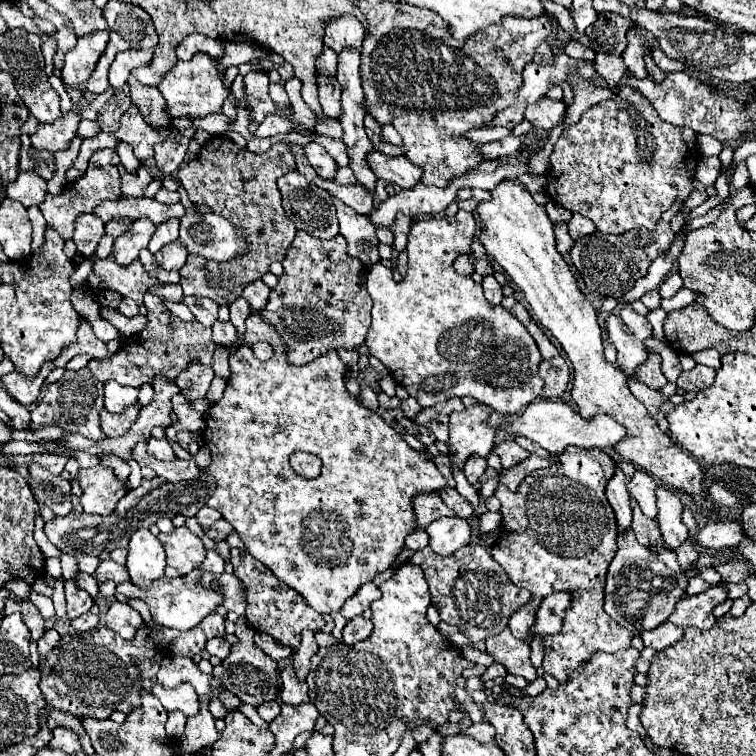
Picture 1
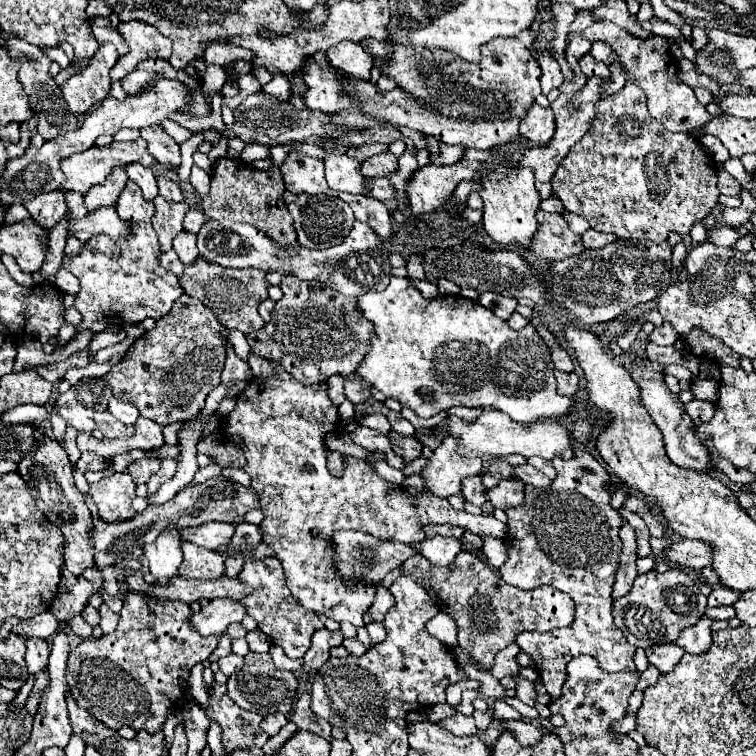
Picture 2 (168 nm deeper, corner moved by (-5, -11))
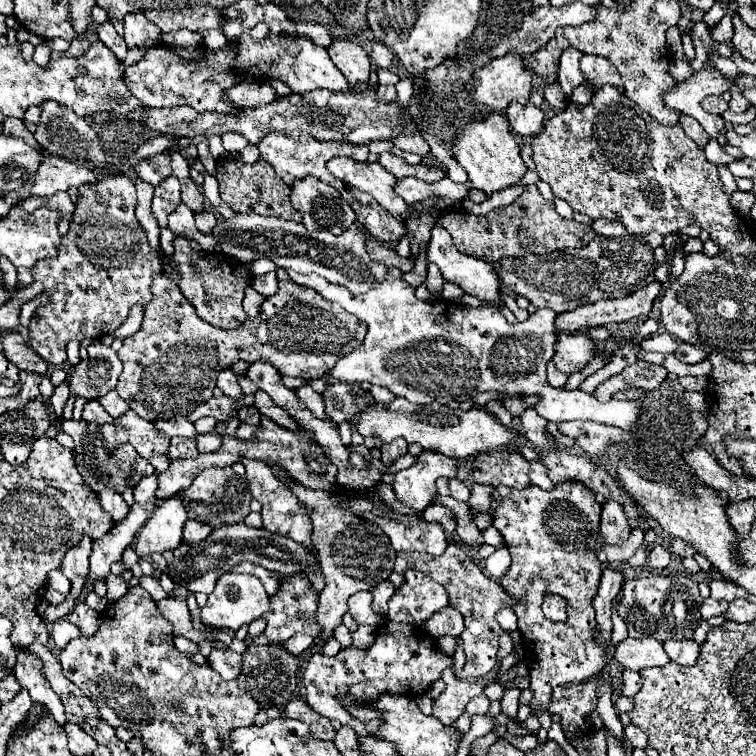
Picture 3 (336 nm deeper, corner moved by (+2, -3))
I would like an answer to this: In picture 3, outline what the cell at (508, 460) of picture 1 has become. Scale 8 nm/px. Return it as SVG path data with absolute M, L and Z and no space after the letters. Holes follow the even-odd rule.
M531 462L531 470L529 470L529 478L531 478L531 484L543 488L543 490L551 490L555 484L549 480L547 476L547 468L541 464L541 462Z

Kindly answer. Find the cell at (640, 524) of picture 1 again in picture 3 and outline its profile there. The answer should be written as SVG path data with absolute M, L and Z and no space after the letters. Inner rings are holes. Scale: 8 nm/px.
M607 500L603 504L601 514L601 534L605 536L605 544L621 544L631 534L631 526L623 512L623 506L615 500Z

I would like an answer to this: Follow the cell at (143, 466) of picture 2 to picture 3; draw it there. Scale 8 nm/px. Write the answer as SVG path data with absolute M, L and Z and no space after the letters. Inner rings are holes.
M61 420L61 430L73 438L77 468L79 468L85 484L95 492L105 490L105 488L117 488L119 492L123 492L125 484L137 484L143 476L149 476L155 472L155 468L145 458L141 458L133 450L131 444L121 444L115 450L111 450L111 454L107 456L107 452L103 450L103 440L97 434L95 424L89 424L83 420Z

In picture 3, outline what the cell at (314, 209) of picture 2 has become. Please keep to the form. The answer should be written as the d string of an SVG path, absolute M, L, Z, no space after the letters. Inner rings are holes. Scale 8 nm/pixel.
M311 176L297 180L295 186L291 186L289 200L303 216L303 226L307 230L343 234L355 220L353 208L339 196L339 192Z

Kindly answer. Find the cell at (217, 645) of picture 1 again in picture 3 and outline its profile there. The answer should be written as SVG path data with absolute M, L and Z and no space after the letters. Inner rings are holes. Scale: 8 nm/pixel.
M213 650L209 656L209 666L221 674L223 680L235 680L241 672L241 654L231 650Z

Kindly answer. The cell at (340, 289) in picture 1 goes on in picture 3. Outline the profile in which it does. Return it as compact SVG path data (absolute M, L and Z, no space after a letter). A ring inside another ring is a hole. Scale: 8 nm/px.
M277 268L275 274L279 280L277 294L269 296L263 302L261 314L257 318L247 318L243 326L235 330L221 330L221 328L213 328L213 324L207 324L203 318L197 316L193 304L187 302L187 298L179 292L175 282L171 282L161 274L155 276L151 286L153 302L145 308L141 330L125 338L123 348L117 354L119 360L123 362L123 372L117 382L117 394L129 404L129 408L135 414L153 422L161 418L167 420L171 416L187 416L199 404L207 402L213 396L213 388L217 380L215 374L223 368L229 368L237 360L245 360L245 362L267 360L283 376L299 376L305 380L327 376L327 372L331 372L331 368L335 366L335 360L339 360L343 354L353 352L363 342L367 324L363 324L355 316L343 314L343 310L337 304L327 302L313 288L293 282L285 270Z

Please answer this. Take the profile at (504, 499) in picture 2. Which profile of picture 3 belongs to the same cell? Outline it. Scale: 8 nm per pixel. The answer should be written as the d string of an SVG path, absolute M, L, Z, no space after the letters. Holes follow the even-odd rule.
M475 484L471 488L471 498L469 498L469 506L471 506L471 514L475 514L475 510L479 512L489 512L491 504L493 504L493 492L497 488L489 486L489 484Z

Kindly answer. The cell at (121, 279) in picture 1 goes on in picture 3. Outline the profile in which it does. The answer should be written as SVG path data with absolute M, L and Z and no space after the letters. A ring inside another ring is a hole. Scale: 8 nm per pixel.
M127 174L81 186L71 228L61 238L57 256L43 258L31 268L51 296L47 306L35 310L39 322L29 326L29 346L43 360L63 364L69 340L101 338L119 328L135 304L151 304L151 280L163 272L163 264L161 254L147 244L147 234L135 218L135 204L135 186Z

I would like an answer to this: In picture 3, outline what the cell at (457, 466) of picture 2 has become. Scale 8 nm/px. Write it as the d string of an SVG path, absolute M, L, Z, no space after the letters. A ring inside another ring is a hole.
M423 450L415 456L415 464L411 468L395 474L393 490L405 506L423 512L431 504L431 498L437 492L435 482L441 476L457 476L457 460L447 458L441 452Z

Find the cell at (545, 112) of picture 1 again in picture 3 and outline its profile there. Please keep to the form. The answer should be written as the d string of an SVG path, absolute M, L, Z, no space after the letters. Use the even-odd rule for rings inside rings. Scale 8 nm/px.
M511 102L507 108L507 120L511 124L511 130L521 136L535 136L543 128L545 114L535 104L519 104Z

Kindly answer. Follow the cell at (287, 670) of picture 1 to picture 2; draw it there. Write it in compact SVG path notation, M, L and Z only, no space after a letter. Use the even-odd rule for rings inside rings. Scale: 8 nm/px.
M302 694L302 698L296 702L296 710L294 714L290 716L290 720L300 728L300 730L308 730L308 732L314 732L326 740L332 740L332 726L318 718L312 710L310 710L310 696L308 694Z

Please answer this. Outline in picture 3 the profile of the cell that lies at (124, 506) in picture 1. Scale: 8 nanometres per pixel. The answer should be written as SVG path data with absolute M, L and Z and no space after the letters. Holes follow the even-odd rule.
M171 440L171 444L169 444L169 462L177 460L177 458L189 458L189 456L197 456L197 452L193 450L191 440Z

